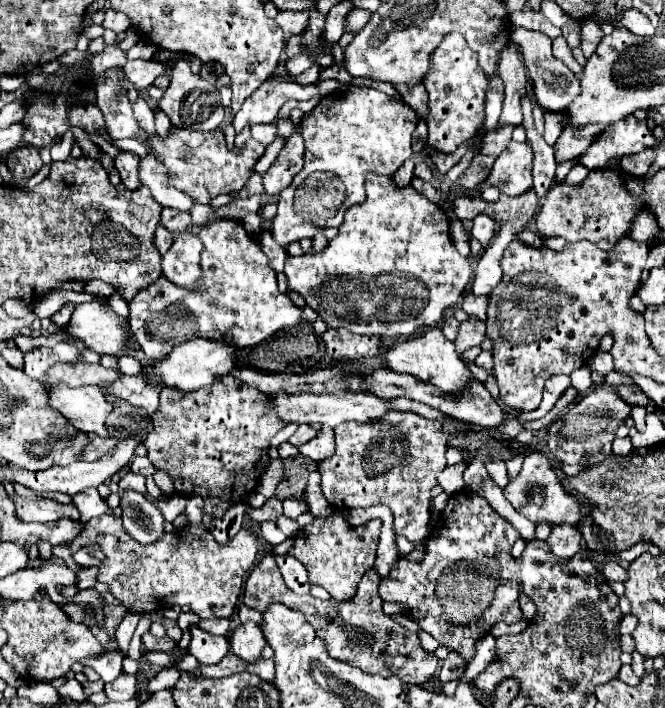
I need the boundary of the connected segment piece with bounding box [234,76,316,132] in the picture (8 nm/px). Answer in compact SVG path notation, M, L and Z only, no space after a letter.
M270 76L256 92L246 98L240 112L234 116L234 128L240 132L246 124L268 124L276 120L278 110L288 100L310 100L316 96L316 84L298 84L282 76Z

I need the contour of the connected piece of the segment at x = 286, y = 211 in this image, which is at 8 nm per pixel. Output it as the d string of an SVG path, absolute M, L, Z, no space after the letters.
M300 182L290 184L278 196L278 214L272 220L270 234L282 248L288 248L288 244L292 244L292 242L312 238L318 232L318 228L312 228L312 224L304 224L304 220L300 220L300 216L296 216L296 212L292 210L294 192L296 192L298 184Z

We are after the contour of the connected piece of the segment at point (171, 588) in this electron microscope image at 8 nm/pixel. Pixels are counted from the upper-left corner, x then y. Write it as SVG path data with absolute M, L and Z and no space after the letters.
M102 514L84 524L80 536L68 542L70 554L80 548L98 544L106 558L100 562L98 582L108 584L110 594L120 600L128 612L150 614L172 606L188 606L202 620L230 618L242 596L242 582L256 564L258 538L242 528L230 542L218 544L212 532L200 524L198 528L184 528L180 532L166 532L160 540L148 546L136 544L120 524L120 516Z

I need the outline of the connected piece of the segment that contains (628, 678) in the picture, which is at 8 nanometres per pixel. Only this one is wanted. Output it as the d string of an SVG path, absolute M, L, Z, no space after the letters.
M631 665L621 666L618 679L630 686L637 686L640 683L640 678L634 674Z

